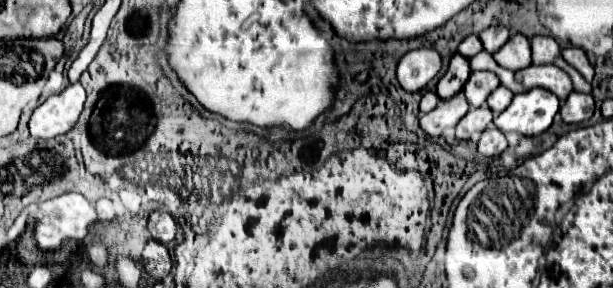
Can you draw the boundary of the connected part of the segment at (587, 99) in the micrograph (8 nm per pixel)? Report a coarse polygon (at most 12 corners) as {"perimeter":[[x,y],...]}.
{"perimeter":[[572,92],[560,116],[566,124],[580,124],[594,114],[590,94]]}

